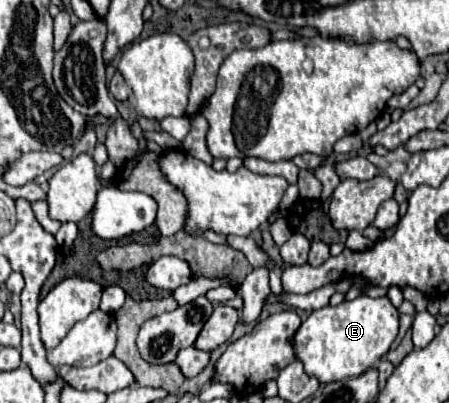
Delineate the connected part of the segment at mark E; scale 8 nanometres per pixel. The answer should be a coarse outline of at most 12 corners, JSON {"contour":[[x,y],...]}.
{"contour":[[360,295],[312,311],[292,343],[320,383],[388,353],[398,309]]}

